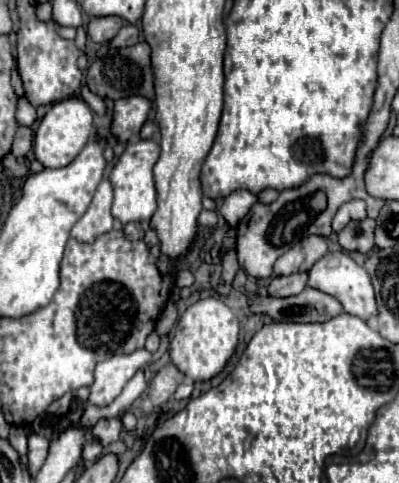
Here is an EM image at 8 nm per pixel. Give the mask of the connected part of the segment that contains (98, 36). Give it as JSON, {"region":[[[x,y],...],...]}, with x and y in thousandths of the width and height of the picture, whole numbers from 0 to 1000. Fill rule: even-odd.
{"region":[[[291,33],[231,37],[221,50],[221,75],[236,87],[276,87],[301,58],[306,58],[306,37],[291,37]]]}

